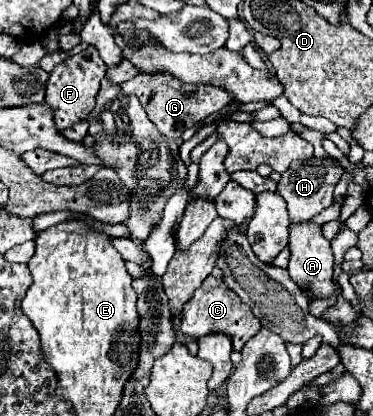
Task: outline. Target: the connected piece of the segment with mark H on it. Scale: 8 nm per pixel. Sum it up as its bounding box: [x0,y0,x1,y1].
[276,159,344,223]

